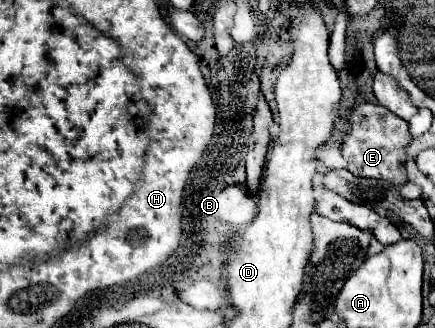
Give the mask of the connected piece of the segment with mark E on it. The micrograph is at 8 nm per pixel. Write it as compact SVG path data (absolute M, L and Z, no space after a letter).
M360 104L350 114L350 128L342 142L342 156L348 162L348 170L360 178L378 178L392 182L394 186L406 184L406 146L412 142L408 134L408 122L388 112L380 104Z

